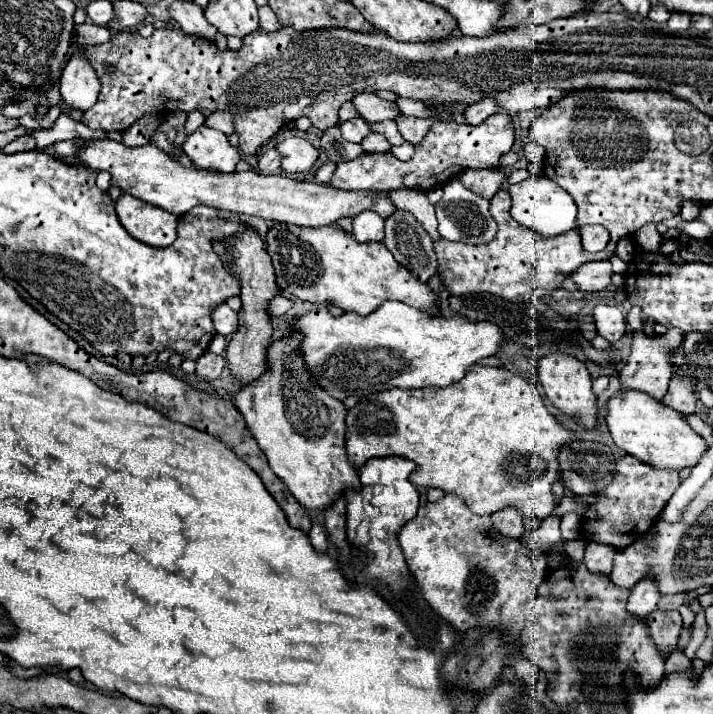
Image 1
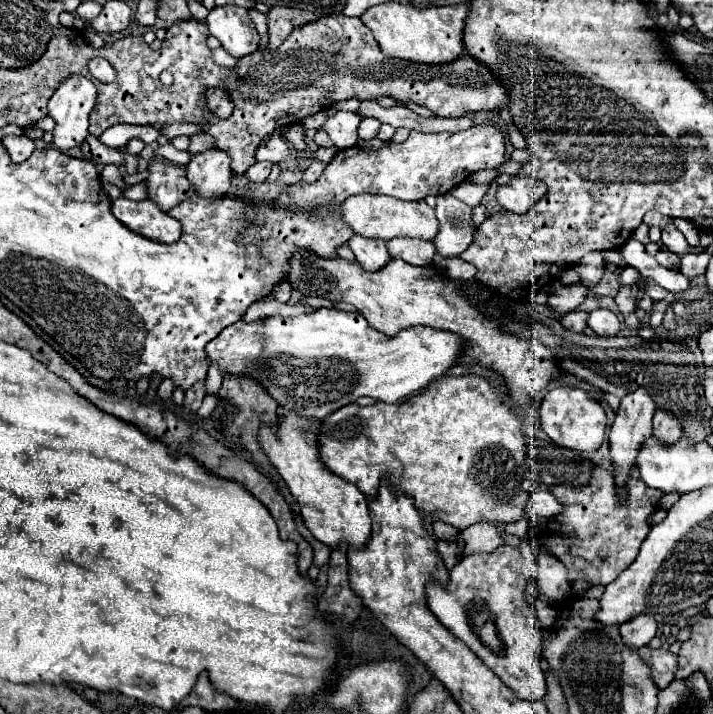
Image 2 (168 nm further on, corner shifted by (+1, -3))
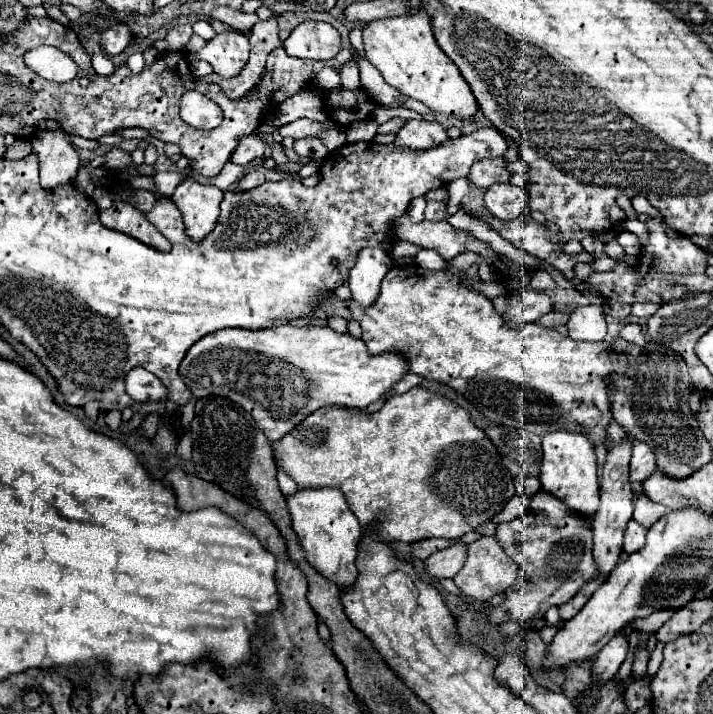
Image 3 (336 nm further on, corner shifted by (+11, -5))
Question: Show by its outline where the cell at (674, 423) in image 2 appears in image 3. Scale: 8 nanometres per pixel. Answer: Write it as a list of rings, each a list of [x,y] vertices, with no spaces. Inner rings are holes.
[[[634,442],[632,448],[632,460],[630,460],[630,482],[644,482],[644,478],[650,478],[656,472],[656,458],[648,444]]]

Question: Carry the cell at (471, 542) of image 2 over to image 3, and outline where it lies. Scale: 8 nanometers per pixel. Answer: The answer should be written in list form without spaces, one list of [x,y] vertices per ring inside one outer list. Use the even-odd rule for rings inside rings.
[[[456,544],[450,546],[446,550],[440,550],[436,554],[432,554],[424,566],[426,566],[426,574],[436,578],[436,580],[444,580],[444,578],[454,578],[460,568],[464,566],[466,560],[466,544]]]

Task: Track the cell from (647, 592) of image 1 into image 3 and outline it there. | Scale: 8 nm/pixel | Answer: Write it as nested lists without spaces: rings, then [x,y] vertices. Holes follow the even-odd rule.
[[[616,634],[596,656],[592,664],[592,674],[596,674],[600,682],[608,682],[608,678],[614,678],[614,674],[618,672],[620,664],[626,658],[626,652],[628,652],[628,642],[624,634]]]

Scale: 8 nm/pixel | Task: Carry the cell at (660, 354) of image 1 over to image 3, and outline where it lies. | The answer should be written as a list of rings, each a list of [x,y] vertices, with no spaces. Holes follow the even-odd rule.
[[[626,438],[624,444],[612,444],[608,450],[608,458],[604,464],[604,478],[600,484],[600,508],[594,516],[594,560],[598,566],[598,576],[596,580],[602,584],[608,574],[616,568],[620,562],[622,554],[622,544],[624,544],[624,530],[626,524],[632,520],[632,488],[628,482],[628,462],[630,462],[630,452],[632,452],[632,440]]]

